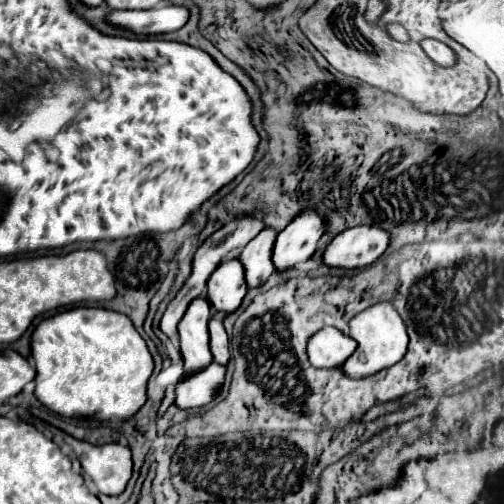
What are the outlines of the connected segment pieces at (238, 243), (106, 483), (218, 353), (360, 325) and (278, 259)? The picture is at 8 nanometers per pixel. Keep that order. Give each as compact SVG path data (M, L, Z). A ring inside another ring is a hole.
M258 213L258 215L252 215L252 217L238 217L238 219L232 219L230 223L226 223L226 225L224 225L222 229L218 229L216 233L212 233L212 235L200 245L200 249L198 249L196 255L194 255L194 263L192 263L194 269L192 269L190 279L184 283L184 287L182 287L182 291L176 295L176 299L170 301L166 313L164 313L162 321L160 321L160 329L162 329L166 335L176 333L176 327L178 327L180 319L184 317L184 311L188 309L188 305L190 305L196 297L202 297L202 293L206 291L206 283L208 283L212 271L214 271L214 269L216 269L232 251L242 249L242 247L244 247L260 229L262 229L260 213Z
M64 435L64 441L72 447L78 461L82 463L82 469L90 475L84 473L92 493L118 497L126 489L134 467L128 447L118 443L90 445L86 441L72 439L70 435Z
M212 317L208 327L210 327L210 349L214 355L214 361L226 367L230 359L230 351L228 351L228 337L222 327L222 321L218 317Z
M388 301L376 303L372 307L360 311L356 317L352 317L352 321L350 321L350 337L358 343L354 355L348 359L348 363L344 363L344 371L350 377L372 375L372 373L378 373L382 369L392 367L394 363L398 363L406 355L406 347L408 347L406 327L402 323L398 311Z
M306 209L284 231L278 233L272 247L272 261L276 271L294 269L298 263L310 259L316 251L318 239L324 235L324 219L320 213Z

